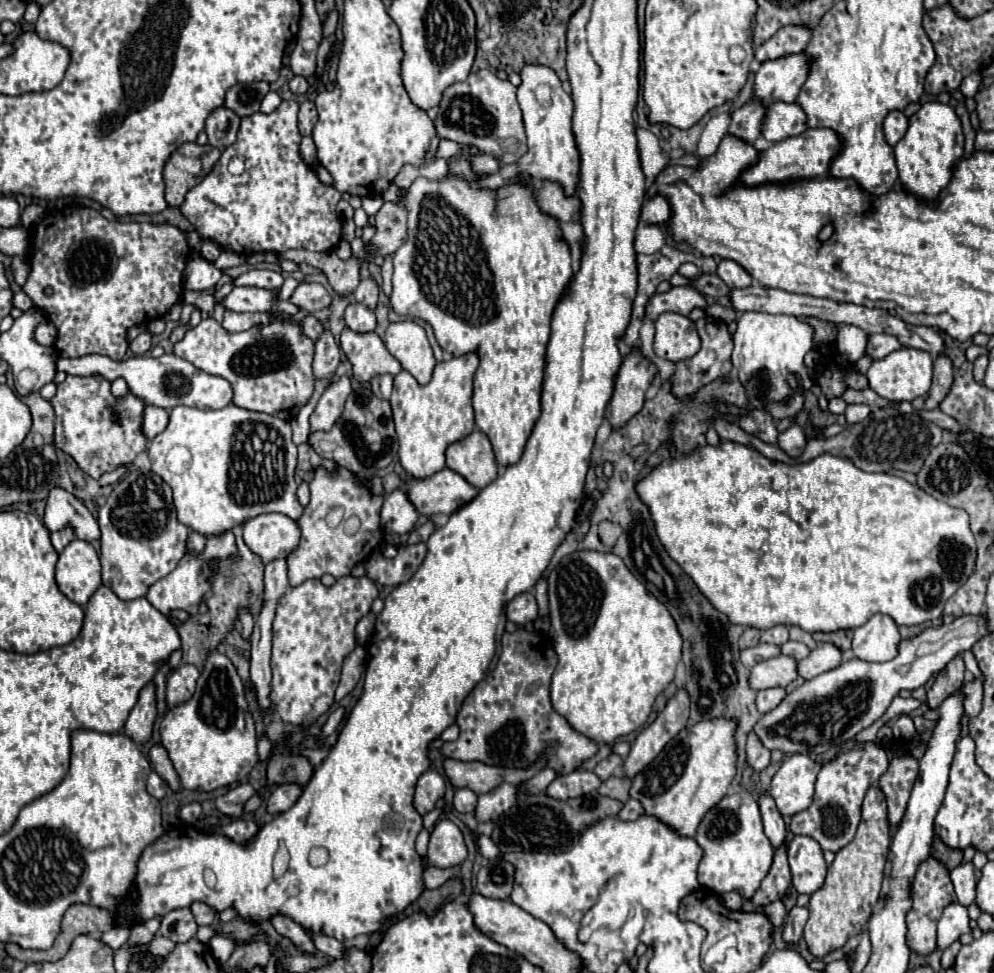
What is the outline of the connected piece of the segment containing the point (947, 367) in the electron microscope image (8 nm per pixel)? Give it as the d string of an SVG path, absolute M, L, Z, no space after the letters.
M937 356L933 362L933 384L931 390L927 392L927 402L925 410L935 410L939 408L941 400L949 394L953 386L953 366L947 356Z

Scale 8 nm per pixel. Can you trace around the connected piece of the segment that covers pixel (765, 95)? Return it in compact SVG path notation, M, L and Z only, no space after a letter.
M793 54L763 62L755 74L753 98L765 108L773 102L795 102L807 78L807 56Z

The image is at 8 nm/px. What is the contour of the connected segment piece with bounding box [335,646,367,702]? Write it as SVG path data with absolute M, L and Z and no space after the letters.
M357 646L347 658L345 658L345 664L343 664L343 672L341 672L341 682L339 682L339 688L337 688L337 694L335 694L335 700L339 702L343 696L347 696L359 682L363 670L365 670L365 664L367 664L367 652Z

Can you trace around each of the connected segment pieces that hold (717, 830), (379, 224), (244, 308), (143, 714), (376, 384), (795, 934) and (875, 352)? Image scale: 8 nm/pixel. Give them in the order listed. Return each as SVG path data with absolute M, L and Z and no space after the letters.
M749 792L727 794L715 804L701 820L695 842L703 848L699 884L715 892L737 892L741 898L751 898L773 864L773 846L763 832L757 800Z
M385 202L375 216L375 228L377 232L373 236L373 244L377 246L377 254L395 254L407 238L405 208L393 202Z
M233 288L223 300L223 306L233 312L271 312L277 302L277 290Z
M149 682L141 694L139 700L135 704L135 708L131 710L127 724L125 724L125 734L137 742L137 744L145 744L151 740L153 736L153 722L157 718L157 708L155 708L155 688L153 682Z
M375 376L373 380L371 380L371 388L373 388L373 394L377 396L377 398L385 398L385 400L389 400L389 396L391 396L391 388L393 388L393 376Z
M793 908L787 918L785 918L785 928L783 928L783 940L787 944L797 944L803 938L803 928L807 924L809 912L807 908Z
M875 334L875 336L869 336L869 344L867 344L867 354L873 356L875 360L895 352L901 348L901 342L895 340L891 334Z

